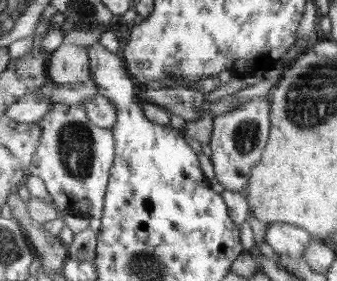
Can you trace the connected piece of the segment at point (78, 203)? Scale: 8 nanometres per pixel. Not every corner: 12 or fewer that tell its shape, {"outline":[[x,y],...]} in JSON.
{"outline":[[55,101],[29,171],[60,218],[102,220],[117,150]]}

